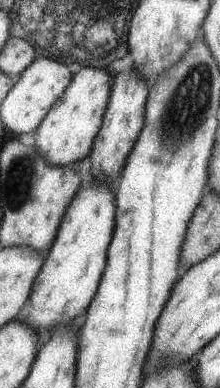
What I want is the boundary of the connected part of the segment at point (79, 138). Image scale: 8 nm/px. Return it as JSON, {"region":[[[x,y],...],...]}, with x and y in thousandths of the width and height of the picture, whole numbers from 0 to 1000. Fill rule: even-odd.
{"region":[[[382,170],[359,188],[336,191],[332,216],[300,229],[295,245],[227,281],[205,312],[159,338],[164,379],[227,425],[300,430],[414,399],[473,322],[482,281],[514,240],[514,211],[514,188],[455,173]]]}

